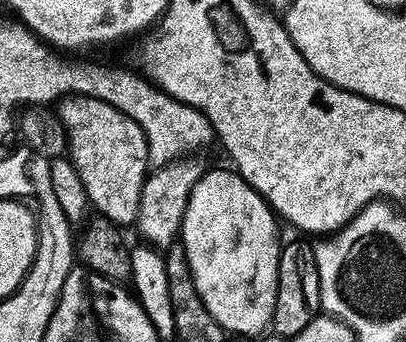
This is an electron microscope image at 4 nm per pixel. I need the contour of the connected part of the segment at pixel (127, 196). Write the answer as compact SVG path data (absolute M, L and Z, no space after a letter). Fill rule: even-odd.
M69 94L57 102L54 111L66 131L68 158L83 183L93 210L96 209L99 216L117 226L131 226L138 216L141 191L150 167L149 145L145 132L134 119L122 114L116 107L90 96Z

